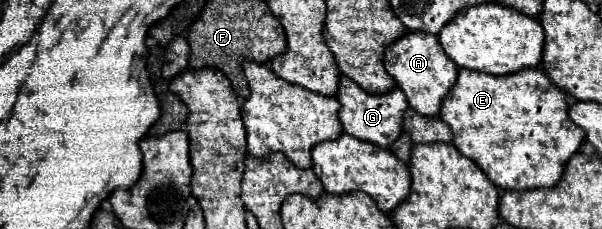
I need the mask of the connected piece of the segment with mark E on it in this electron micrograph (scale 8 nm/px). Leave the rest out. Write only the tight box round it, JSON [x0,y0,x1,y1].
[440,68,584,190]

